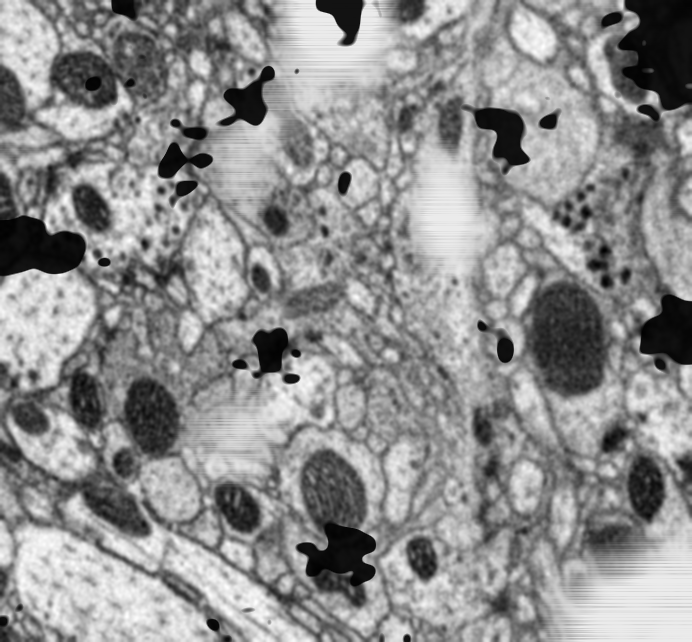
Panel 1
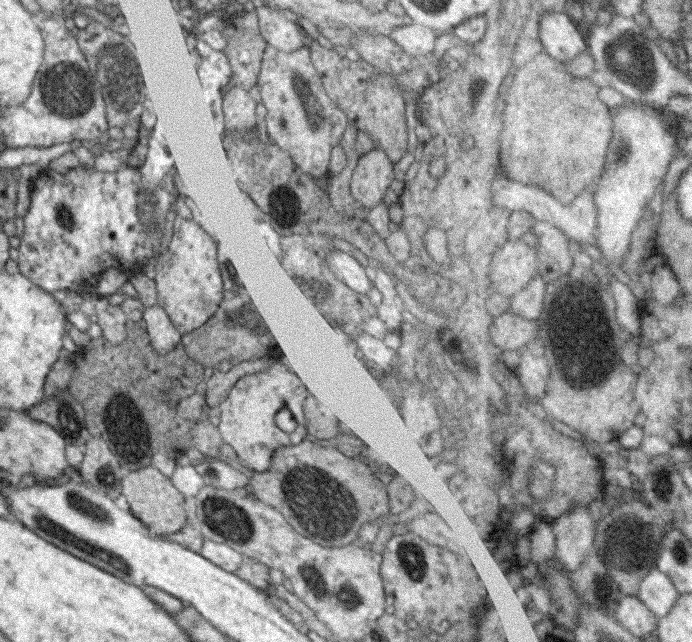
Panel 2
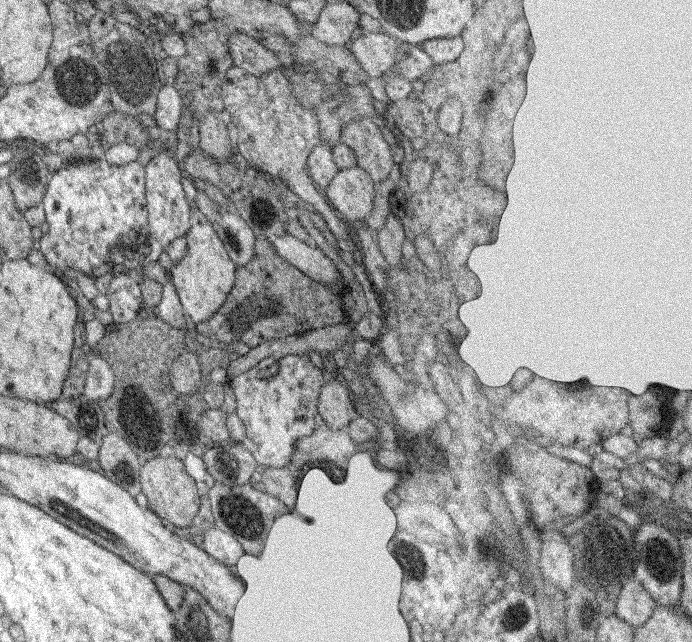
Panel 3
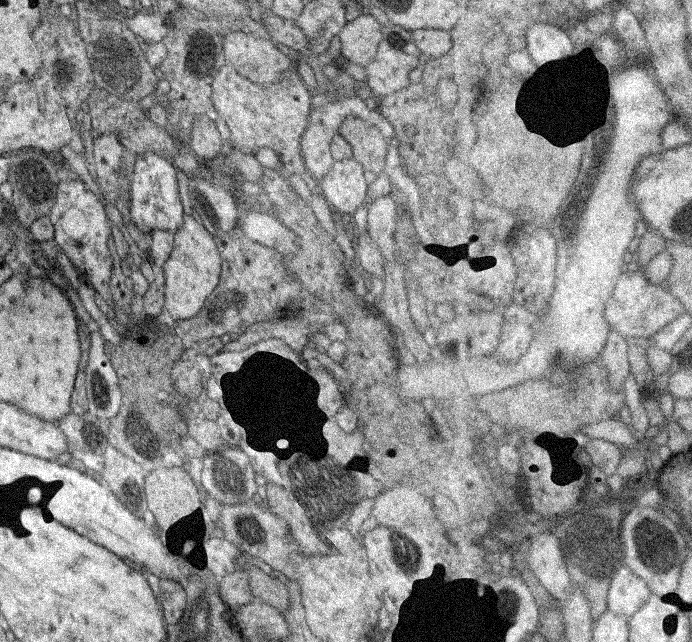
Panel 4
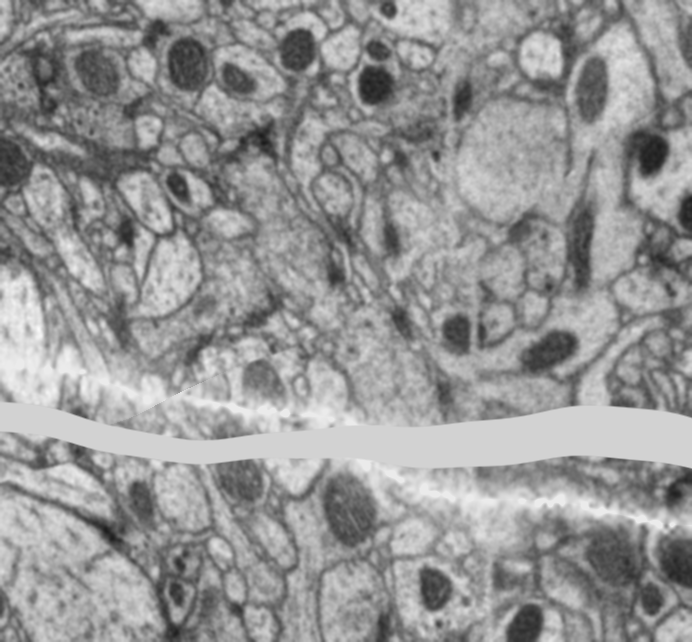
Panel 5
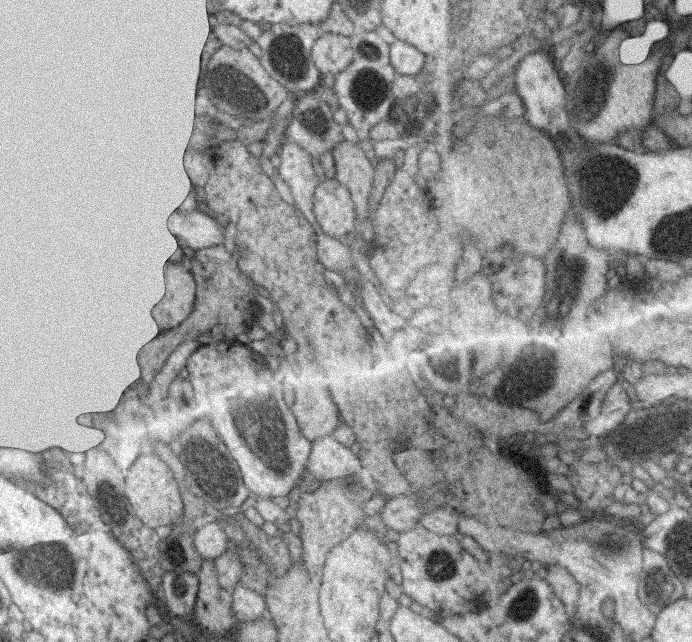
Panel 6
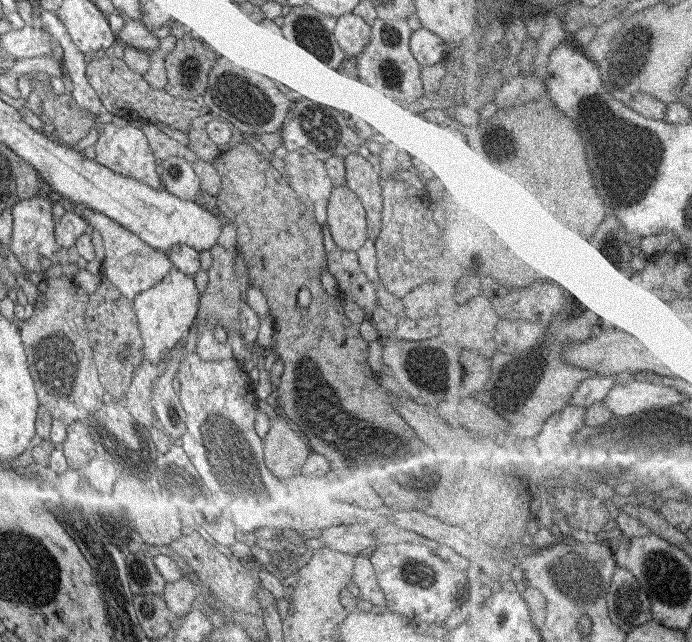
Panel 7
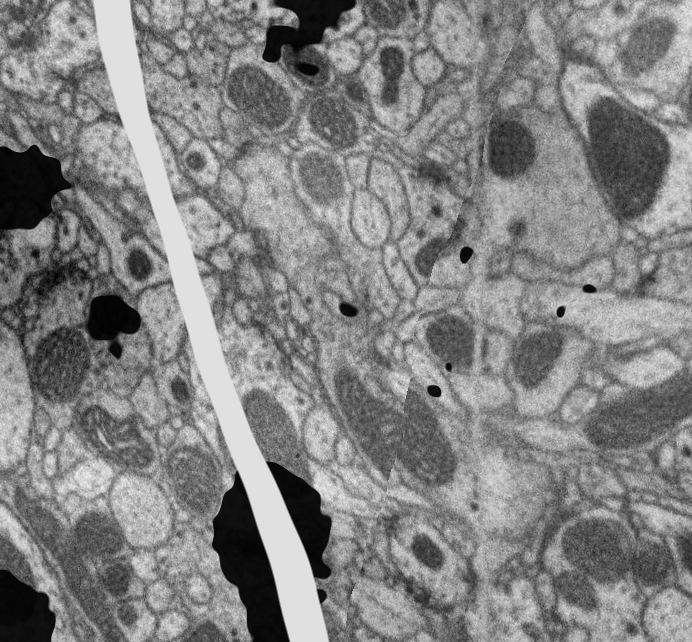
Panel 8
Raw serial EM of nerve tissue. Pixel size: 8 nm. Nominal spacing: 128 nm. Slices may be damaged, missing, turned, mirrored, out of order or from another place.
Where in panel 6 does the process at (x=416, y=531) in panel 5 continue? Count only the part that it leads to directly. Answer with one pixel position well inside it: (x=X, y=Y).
(x=399, y=514)

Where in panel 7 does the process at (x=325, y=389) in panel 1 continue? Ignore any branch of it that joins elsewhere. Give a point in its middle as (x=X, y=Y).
(x=220, y=444)

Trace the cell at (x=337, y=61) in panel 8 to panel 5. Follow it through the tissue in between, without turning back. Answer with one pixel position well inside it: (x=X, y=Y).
(x=340, y=53)

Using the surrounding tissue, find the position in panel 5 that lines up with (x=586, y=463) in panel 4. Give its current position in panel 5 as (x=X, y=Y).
(x=594, y=488)

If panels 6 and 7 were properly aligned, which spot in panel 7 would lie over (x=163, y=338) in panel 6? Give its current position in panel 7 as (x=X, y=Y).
(x=161, y=356)

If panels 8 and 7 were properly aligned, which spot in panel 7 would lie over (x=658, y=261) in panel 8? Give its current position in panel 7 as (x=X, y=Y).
(x=643, y=260)

